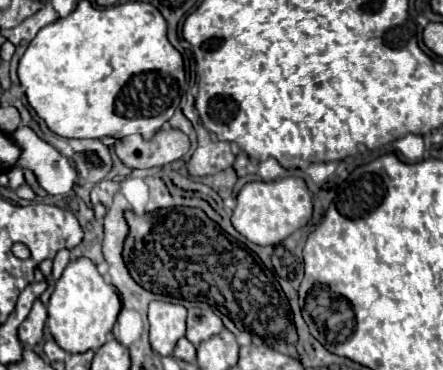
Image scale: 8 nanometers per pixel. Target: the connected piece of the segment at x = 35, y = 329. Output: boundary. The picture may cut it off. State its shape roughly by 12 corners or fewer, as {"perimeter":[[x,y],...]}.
{"perimeter":[[34,302],[18,328],[18,338],[36,346],[46,324],[46,306]]}

